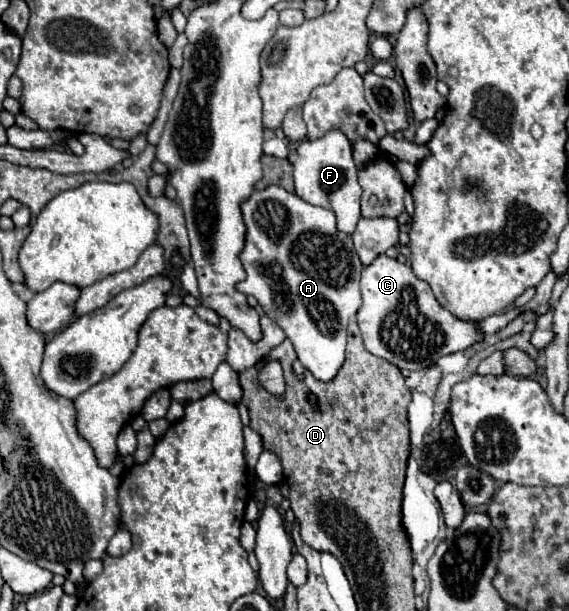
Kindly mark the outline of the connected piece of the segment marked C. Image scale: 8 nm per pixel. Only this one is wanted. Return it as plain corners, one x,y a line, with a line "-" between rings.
386,254
378,256
362,270
360,290
362,306
358,310
358,326
364,338
364,346
374,356
384,358
400,370
428,368
440,356
466,350
484,338
478,322
452,316
434,298
432,288
414,276
408,264
400,264

